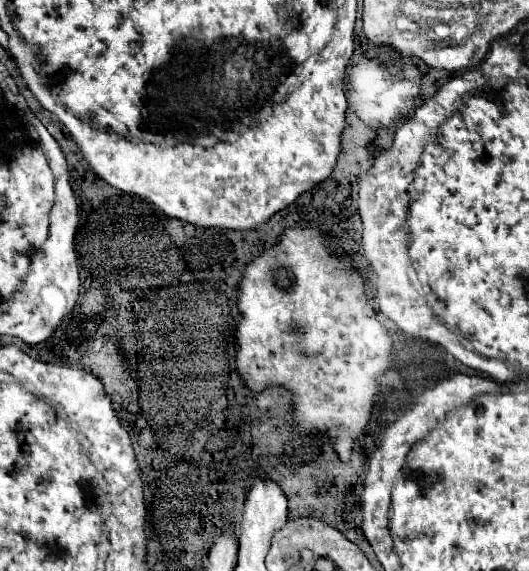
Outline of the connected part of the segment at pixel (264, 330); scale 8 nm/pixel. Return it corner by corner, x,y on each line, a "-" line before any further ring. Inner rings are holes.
289,228
285,230
283,238
279,240
279,246
275,246
273,250
267,250
263,252
255,262
251,262
243,274
243,280
239,284
241,288
241,296
239,296
239,310
241,310
241,320
237,324
237,332
235,332
235,338
237,338
237,344
239,344
239,352
237,352
237,358
235,358
235,364
237,364
237,370
243,374
243,378
249,378
247,384
253,388
255,386
255,392
261,392
265,386
285,386
287,390
291,390
295,394
295,424
297,424
297,430
295,432
311,432
313,428
323,432
327,430
329,436
335,440
335,450
339,454
339,458
343,462
349,460
349,454
351,454
351,448
353,448
353,440
363,432
363,428
367,426
369,422
369,414
371,414
371,406
373,406
373,396
377,394
377,388
379,388
379,376
389,368
389,348
391,348
391,334
389,330
379,322
375,310
367,304
365,300
365,290
367,290
367,280
355,270
355,266
347,260
347,258
333,258
331,252
325,248
323,240
321,240
321,234
313,228
-
275,268
291,268
293,276
295,276
295,282
293,282
293,288
289,290
281,290
275,286
273,282
273,270

